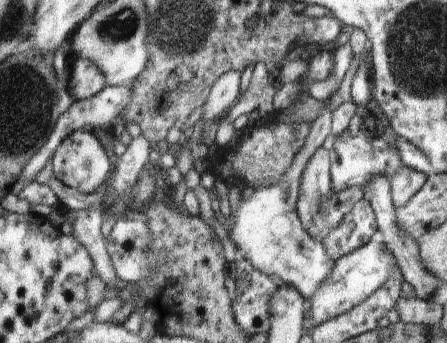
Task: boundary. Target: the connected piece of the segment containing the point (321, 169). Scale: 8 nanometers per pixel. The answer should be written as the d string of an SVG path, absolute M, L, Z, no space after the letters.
M319 147L309 157L300 178L296 202L296 211L303 228L311 237L319 238L319 241L328 237L330 232L339 226L344 216L351 210L351 207L362 198L361 187L347 187L342 191L335 191L332 188L329 151L327 148Z

